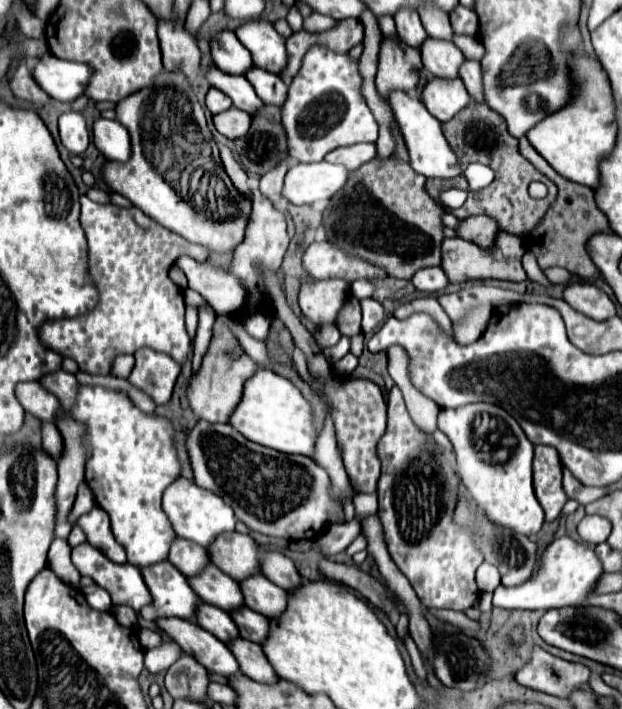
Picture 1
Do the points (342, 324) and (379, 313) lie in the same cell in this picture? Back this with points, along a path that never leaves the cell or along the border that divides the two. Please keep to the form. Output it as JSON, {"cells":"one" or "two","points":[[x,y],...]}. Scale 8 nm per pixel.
{"cells":"two","points":[[360,301],[362,310],[361,333]]}

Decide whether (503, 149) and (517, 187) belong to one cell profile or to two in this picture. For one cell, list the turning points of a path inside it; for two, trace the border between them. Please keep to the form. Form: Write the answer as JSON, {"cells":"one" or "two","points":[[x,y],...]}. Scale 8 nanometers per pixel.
{"cells":"one","points":[[514,168]]}

